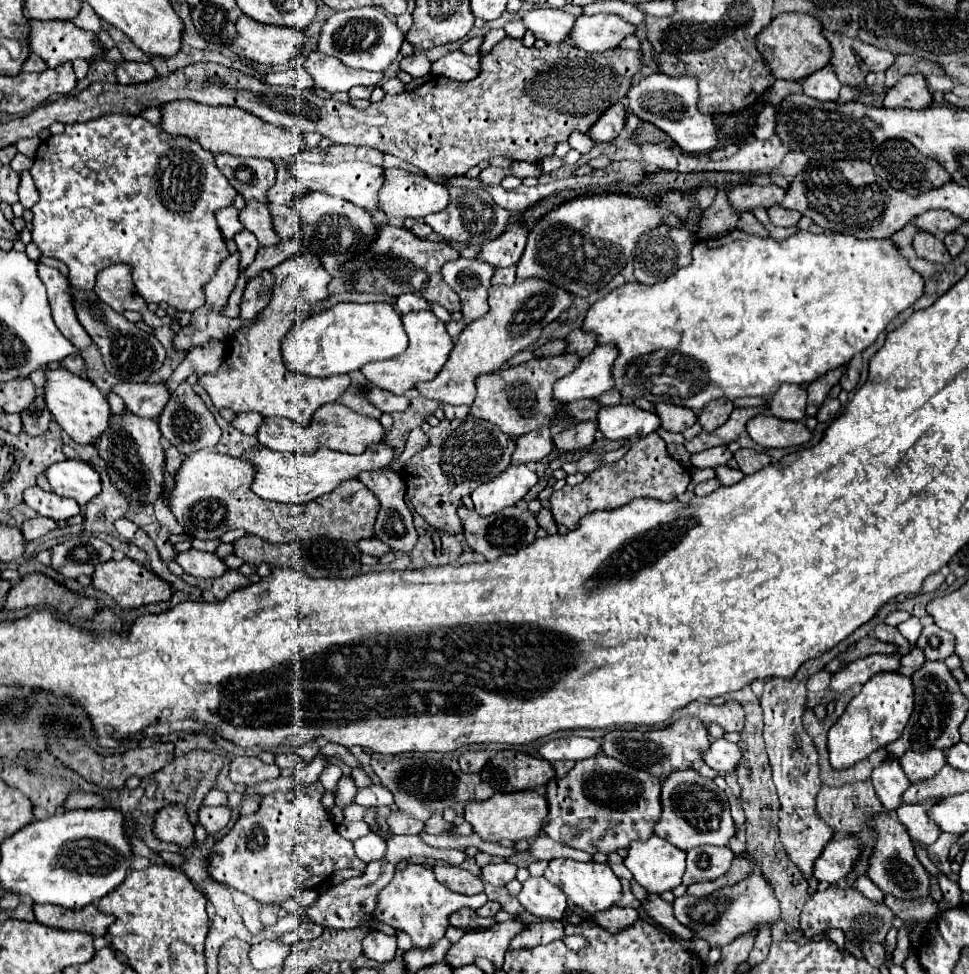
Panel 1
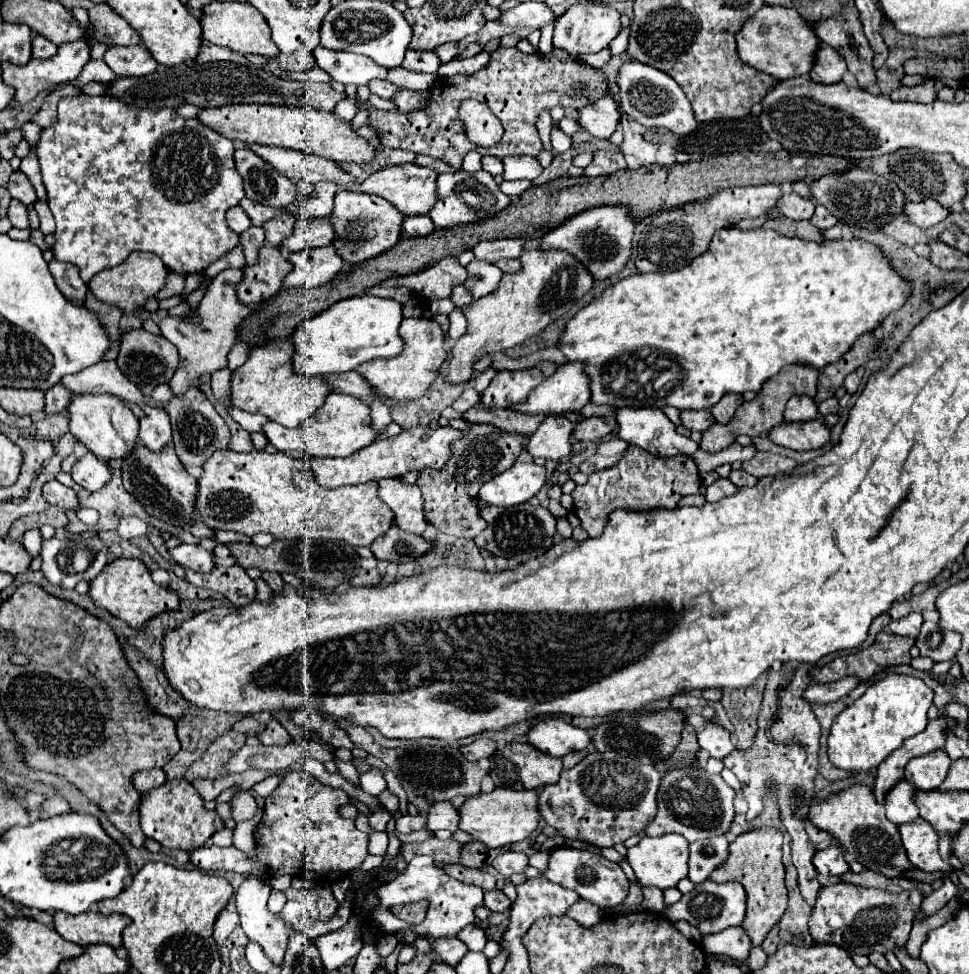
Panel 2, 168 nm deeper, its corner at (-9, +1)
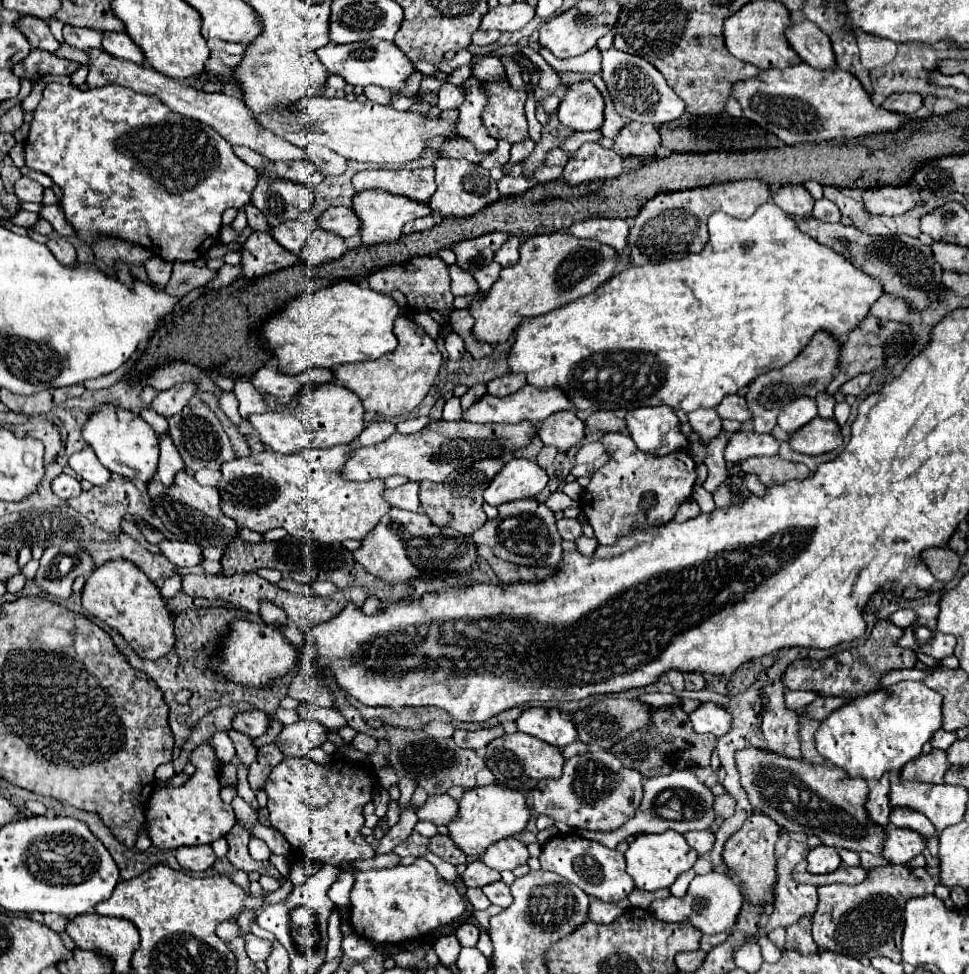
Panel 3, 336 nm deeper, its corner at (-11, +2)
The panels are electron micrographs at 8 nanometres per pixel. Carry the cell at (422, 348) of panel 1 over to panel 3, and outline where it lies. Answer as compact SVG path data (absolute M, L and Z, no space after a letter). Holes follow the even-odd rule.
M399 316L395 320L393 330L399 340L395 352L385 354L379 360L355 362L347 366L337 366L333 370L335 380L339 380L339 384L343 384L345 388L353 390L367 412L375 412L387 418L407 414L413 408L417 408L429 392L429 388L433 386L441 366L441 352L437 350L435 340L419 324L415 324L407 316Z

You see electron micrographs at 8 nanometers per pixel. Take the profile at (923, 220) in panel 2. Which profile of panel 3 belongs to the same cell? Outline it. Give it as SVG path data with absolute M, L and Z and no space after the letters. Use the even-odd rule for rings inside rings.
M883 186L883 188L869 188L863 192L863 206L867 212L885 214L885 216L899 216L913 208L919 200L913 200L907 186Z

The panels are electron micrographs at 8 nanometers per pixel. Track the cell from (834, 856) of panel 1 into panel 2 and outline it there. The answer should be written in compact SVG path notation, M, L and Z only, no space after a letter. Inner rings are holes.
M831 845L827 849L821 849L815 853L813 857L813 865L817 867L817 871L821 875L827 875L827 877L841 877L843 873L849 871L849 865L845 863L845 851L837 845Z

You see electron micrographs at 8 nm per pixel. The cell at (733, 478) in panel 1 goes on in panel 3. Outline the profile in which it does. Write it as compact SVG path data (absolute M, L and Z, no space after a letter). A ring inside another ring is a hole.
M745 476L745 478L743 478L743 484L745 484L745 486L747 486L755 496L763 496L765 490L767 490L767 488L759 482L757 476Z

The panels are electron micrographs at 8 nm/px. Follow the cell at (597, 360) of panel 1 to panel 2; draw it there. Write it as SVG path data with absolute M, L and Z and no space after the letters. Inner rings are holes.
M565 363L555 375L535 387L523 405L513 407L521 413L549 411L581 411L589 403L589 379L581 371L581 363Z

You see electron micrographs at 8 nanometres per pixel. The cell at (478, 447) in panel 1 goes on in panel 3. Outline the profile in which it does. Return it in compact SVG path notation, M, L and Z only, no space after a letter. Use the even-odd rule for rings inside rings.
M487 458L483 462L473 464L469 470L465 472L457 472L451 474L447 478L447 482L435 484L435 482L421 482L421 490L419 490L419 498L421 498L421 506L423 512L431 518L431 522L435 522L437 526L451 526L455 530L459 530L465 536L471 536L477 528L481 528L487 520L487 514L483 512L483 490L489 486L491 478L503 468L503 462L499 458Z

